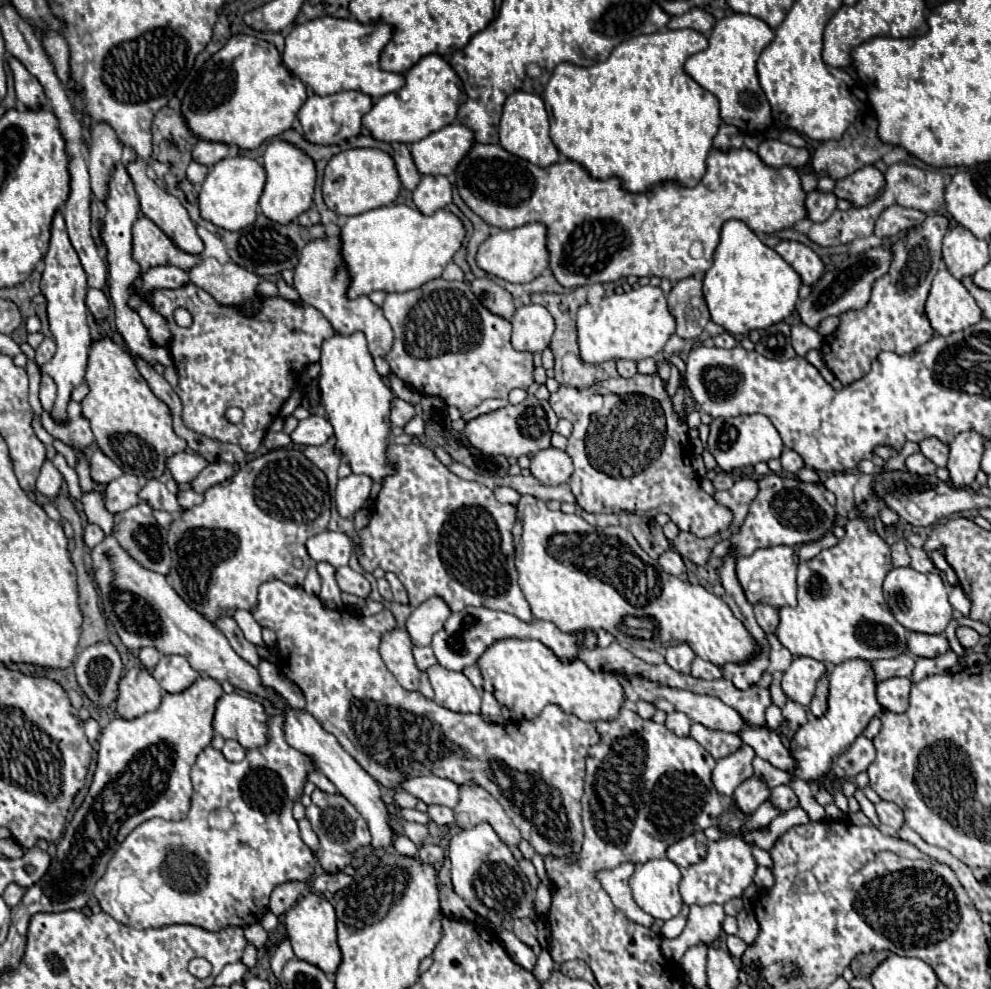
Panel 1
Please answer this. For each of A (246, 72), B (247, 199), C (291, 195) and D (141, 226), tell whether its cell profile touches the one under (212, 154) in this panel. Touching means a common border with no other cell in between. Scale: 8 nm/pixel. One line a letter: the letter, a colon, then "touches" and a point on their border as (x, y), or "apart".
A: touches (216, 140)
B: touches (219, 159)
C: apart
D: apart

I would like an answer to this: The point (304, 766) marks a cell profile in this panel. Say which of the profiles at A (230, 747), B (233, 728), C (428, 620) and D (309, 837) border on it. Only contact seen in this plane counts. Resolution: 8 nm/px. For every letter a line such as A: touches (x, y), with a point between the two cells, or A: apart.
A: touches (232, 761)
B: touches (268, 737)
C: apart
D: touches (302, 839)

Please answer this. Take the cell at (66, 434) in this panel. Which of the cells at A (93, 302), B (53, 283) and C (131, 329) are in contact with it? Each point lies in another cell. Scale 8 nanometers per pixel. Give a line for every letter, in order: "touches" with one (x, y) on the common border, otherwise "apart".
A: apart
B: touches (67, 416)
C: apart

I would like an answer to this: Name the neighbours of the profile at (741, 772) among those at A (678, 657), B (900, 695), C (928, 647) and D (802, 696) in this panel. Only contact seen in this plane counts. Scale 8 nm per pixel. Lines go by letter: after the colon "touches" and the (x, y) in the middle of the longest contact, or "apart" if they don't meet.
A: apart
B: apart
C: apart
D: apart

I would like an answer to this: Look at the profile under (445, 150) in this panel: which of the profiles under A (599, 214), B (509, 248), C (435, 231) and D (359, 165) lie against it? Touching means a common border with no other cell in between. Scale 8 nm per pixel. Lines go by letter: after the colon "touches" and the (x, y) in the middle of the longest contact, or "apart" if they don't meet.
A: touches (464, 157)
B: apart
C: apart
D: apart

